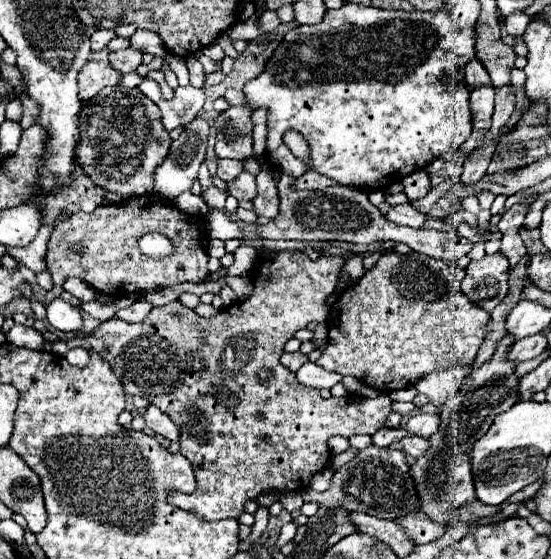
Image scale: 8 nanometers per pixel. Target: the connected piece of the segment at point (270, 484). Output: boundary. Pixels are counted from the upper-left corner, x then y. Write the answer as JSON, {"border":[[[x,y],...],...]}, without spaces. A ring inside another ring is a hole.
{"border":[[[277,251],[275,259],[273,261],[259,261],[253,269],[253,285],[255,285],[255,291],[249,299],[245,301],[237,301],[233,303],[231,307],[225,307],[221,309],[219,315],[211,317],[211,319],[205,319],[205,317],[199,317],[195,311],[183,307],[179,301],[173,301],[169,305],[163,305],[163,307],[155,307],[151,311],[151,315],[147,317],[147,321],[143,323],[127,323],[127,321],[121,321],[121,319],[109,319],[105,323],[101,323],[97,329],[93,329],[93,333],[89,335],[83,335],[83,337],[75,337],[75,339],[59,339],[53,343],[53,353],[57,355],[65,355],[69,349],[73,347],[83,347],[87,351],[95,351],[101,359],[105,359],[113,373],[119,377],[123,389],[127,395],[141,395],[145,397],[149,403],[157,405],[165,415],[171,417],[171,421],[181,427],[181,437],[179,437],[179,445],[181,445],[181,455],[191,463],[193,467],[193,473],[197,477],[197,491],[183,497],[181,503],[177,507],[183,507],[183,509],[189,509],[193,513],[197,513],[199,517],[207,519],[207,521],[217,521],[217,519],[239,519],[241,513],[245,513],[245,503],[251,501],[251,499],[257,499],[259,493],[263,491],[303,491],[309,487],[309,481],[315,473],[323,471],[325,469],[325,463],[329,465],[329,447],[327,447],[327,439],[333,437],[333,435],[345,435],[345,437],[351,437],[351,435],[357,435],[357,433],[365,433],[365,435],[373,435],[375,431],[387,427],[387,417],[391,413],[391,399],[389,395],[379,395],[375,399],[367,399],[367,397],[361,397],[357,393],[351,393],[351,395],[345,395],[345,397],[331,397],[331,399],[323,399],[319,395],[319,389],[315,387],[307,387],[307,385],[301,385],[295,377],[293,371],[289,371],[287,367],[281,365],[281,355],[283,355],[283,345],[287,343],[287,339],[291,339],[295,335],[295,331],[307,327],[307,323],[311,321],[327,321],[329,313],[327,313],[327,295],[331,295],[335,289],[337,289],[337,283],[341,279],[341,271],[343,271],[343,265],[345,265],[346,259],[342,256],[320,256],[315,261],[311,261],[309,257],[305,257],[303,253],[299,251]],[[261,367],[267,367],[273,371],[273,377],[271,381],[265,385],[265,383],[259,383],[257,381],[257,371]]]}

